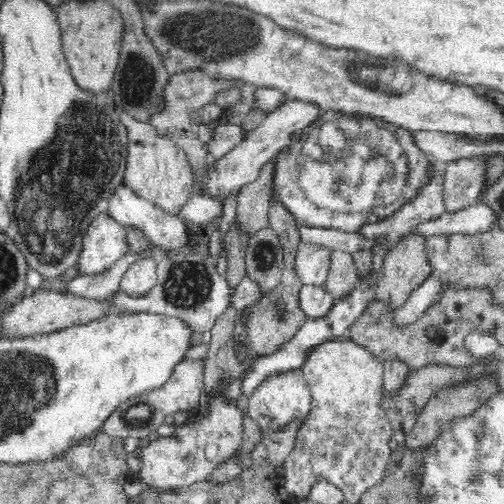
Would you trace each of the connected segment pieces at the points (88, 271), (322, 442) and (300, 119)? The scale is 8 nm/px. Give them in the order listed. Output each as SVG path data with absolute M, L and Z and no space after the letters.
M108 210L94 217L84 233L78 254L78 272L82 276L99 276L127 254L129 247L125 227L110 216Z
M344 336L314 348L301 371L311 391L311 408L297 424L294 446L283 462L282 486L286 493L299 499L310 499L312 486L319 480L325 480L337 486L348 500L360 500L360 496L384 482L392 452L390 440L395 430L383 408L383 362Z
M285 100L274 110L266 112L265 119L257 128L244 135L232 150L226 151L219 159L208 162L204 174L197 184L197 191L208 198L224 202L232 196L236 196L240 189L254 182L263 166L273 160L275 156L287 149L296 139L299 139L303 131L323 114L317 104L300 100Z

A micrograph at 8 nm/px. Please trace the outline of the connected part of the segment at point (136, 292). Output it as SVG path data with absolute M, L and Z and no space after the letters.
M153 256L136 258L131 266L124 272L119 283L119 290L131 296L142 296L148 290L152 290L157 282L158 259Z

